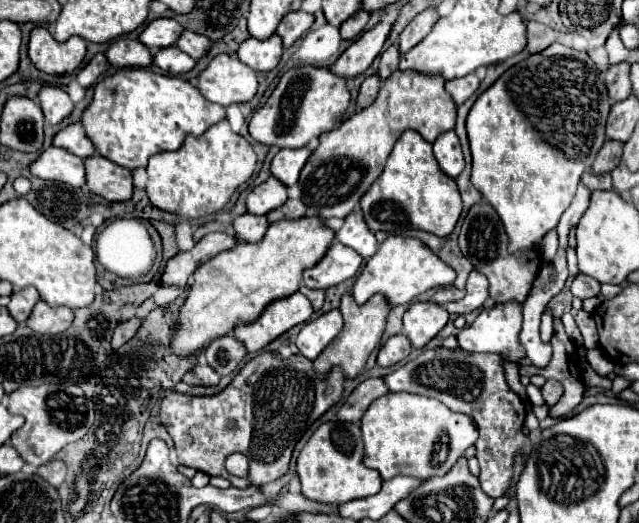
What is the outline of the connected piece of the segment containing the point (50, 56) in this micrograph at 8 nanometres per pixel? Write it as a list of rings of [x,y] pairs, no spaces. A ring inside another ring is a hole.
[[[37,27],[31,33],[29,57],[33,65],[47,75],[71,75],[81,67],[87,53],[83,39],[71,37],[65,43],[57,43],[45,27]]]

